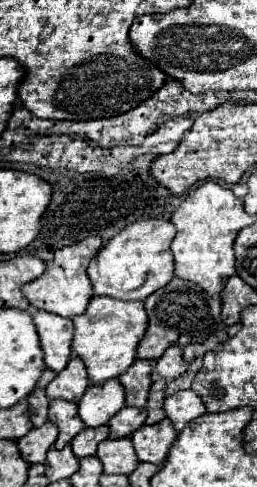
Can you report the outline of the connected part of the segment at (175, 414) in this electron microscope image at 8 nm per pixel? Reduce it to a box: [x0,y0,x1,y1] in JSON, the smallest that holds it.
[165,389,205,431]

